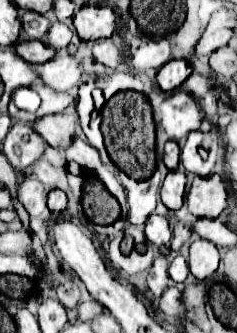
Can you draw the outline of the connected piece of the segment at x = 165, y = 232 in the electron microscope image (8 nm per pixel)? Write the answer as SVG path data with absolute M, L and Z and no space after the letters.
M152 214L148 220L146 220L146 238L158 246L164 246L170 242L170 236L172 236L172 230L168 226L168 220L164 216L158 216L158 214Z

